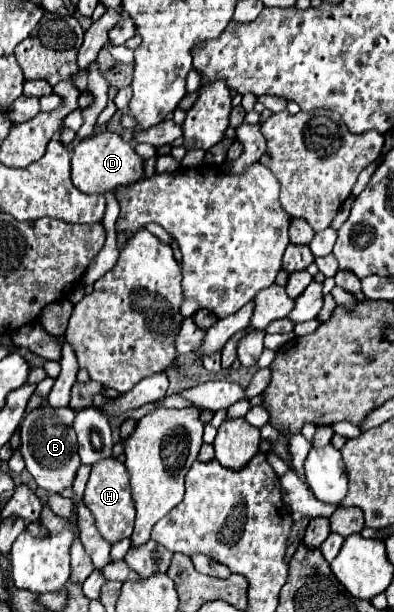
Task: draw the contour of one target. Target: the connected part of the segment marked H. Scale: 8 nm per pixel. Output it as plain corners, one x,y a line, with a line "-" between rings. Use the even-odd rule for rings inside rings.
108,458
106,462
98,462
98,466
92,468
90,480
84,490
84,502
92,510
102,538
106,538
110,544
114,544
122,538
130,538
130,534
134,530
136,510
134,510
134,500
132,500
132,492
130,492
130,474
120,460

